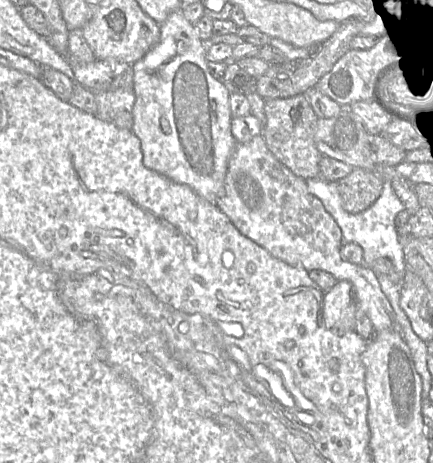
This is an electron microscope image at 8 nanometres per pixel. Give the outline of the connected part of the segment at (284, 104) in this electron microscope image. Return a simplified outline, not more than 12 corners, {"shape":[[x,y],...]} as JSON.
{"shape":[[304,94],[265,99],[262,136],[293,174],[318,179],[319,117]]}

